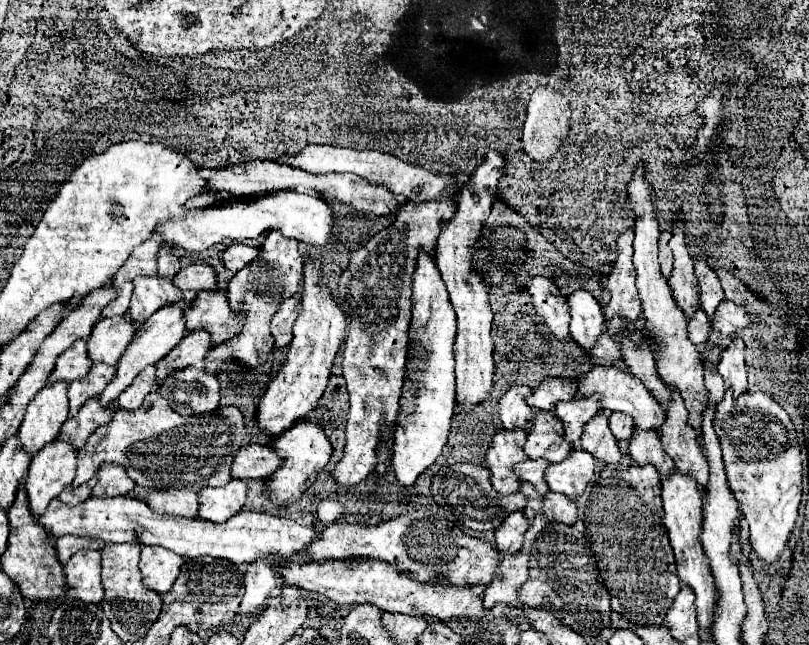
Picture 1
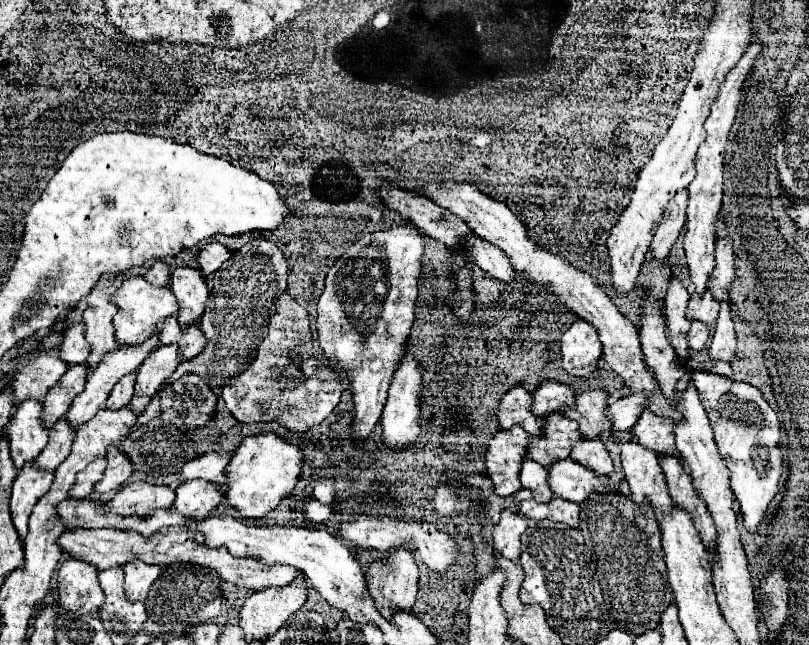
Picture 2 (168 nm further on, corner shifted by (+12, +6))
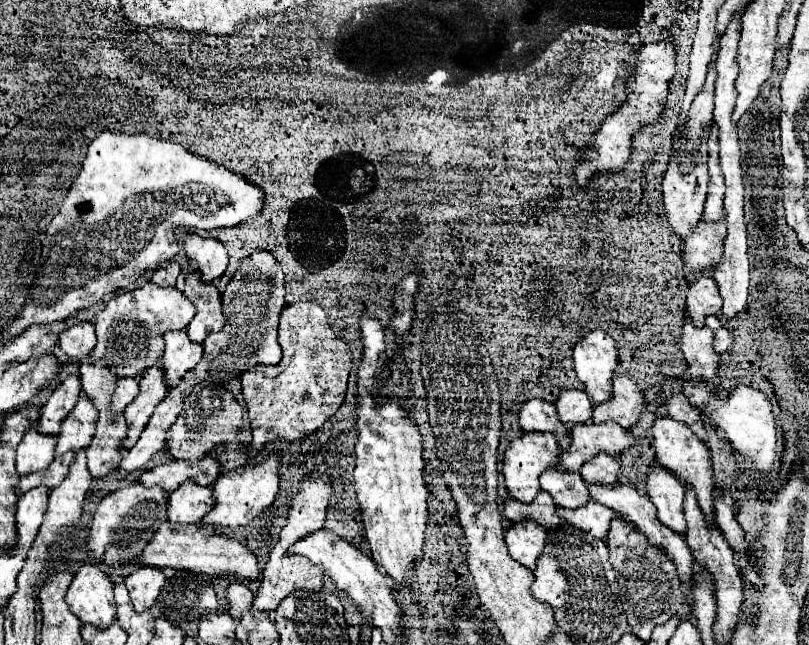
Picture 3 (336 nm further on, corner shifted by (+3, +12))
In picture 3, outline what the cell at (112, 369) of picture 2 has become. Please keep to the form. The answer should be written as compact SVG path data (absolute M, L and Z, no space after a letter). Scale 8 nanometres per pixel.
M81 397L77 407L67 415L67 419L61 423L59 441L55 447L55 455L63 455L67 451L79 451L87 447L95 435L95 423L97 423L97 407L89 397Z

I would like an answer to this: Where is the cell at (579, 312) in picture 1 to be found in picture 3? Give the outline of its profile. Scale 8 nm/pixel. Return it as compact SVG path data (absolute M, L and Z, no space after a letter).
M601 329L589 331L573 347L575 373L583 381L593 403L603 403L611 395L611 379L617 365L615 341Z

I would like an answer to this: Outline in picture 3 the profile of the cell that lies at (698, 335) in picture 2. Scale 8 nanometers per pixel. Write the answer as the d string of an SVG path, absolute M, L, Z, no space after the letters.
M707 317L705 325L713 329L713 335L715 335L713 347L715 347L715 351L717 351L717 353L727 351L729 345L731 345L731 337L729 337L729 331L719 323L719 319L717 319L717 317Z

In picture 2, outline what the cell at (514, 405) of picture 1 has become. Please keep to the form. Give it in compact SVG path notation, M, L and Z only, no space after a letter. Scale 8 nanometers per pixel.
M512 387L500 401L498 409L498 419L502 429L512 429L514 425L520 425L532 437L542 437L542 425L532 415L530 405L532 405L532 395L522 387Z

